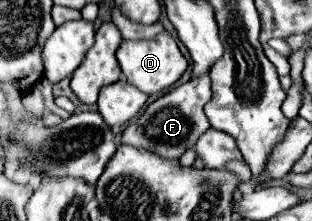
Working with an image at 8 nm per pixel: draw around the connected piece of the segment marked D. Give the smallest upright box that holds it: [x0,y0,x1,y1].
[116,32,188,96]

